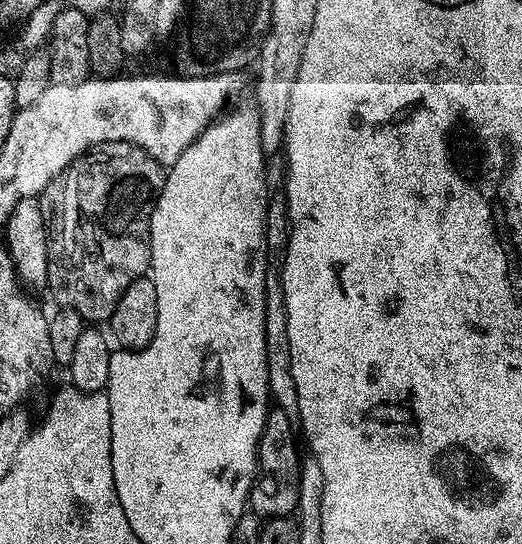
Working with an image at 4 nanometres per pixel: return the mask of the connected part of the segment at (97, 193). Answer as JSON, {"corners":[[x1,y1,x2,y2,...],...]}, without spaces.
{"corners":[[107,142,76,156,71,166,64,168,42,190,41,213,46,233,51,234,47,250,47,292,53,295,54,305,75,310,85,322,108,321,123,290,149,272,149,223,165,177,163,165,151,158,147,150,131,142]]}

